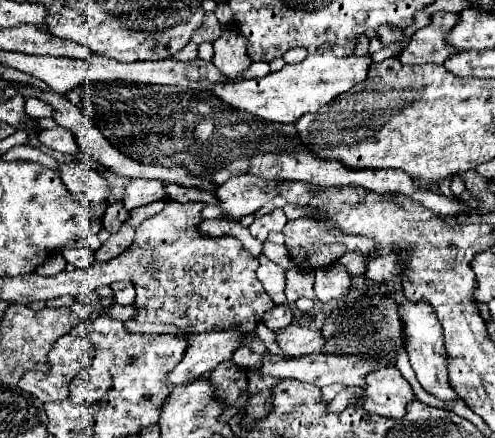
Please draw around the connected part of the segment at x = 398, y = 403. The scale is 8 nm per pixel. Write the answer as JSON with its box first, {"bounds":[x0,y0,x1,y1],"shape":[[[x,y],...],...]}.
{"bounds":[355,366,417,418],"shape":[[[395,366],[369,374],[365,392],[367,398],[359,400],[355,406],[387,418],[403,418],[407,414],[407,406],[417,400],[411,384]]]}

